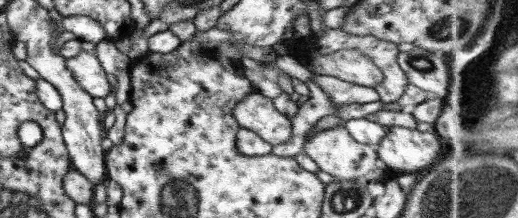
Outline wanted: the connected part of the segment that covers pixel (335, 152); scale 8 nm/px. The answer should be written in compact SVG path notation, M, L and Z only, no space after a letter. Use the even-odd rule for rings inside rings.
M345 127L329 128L315 132L303 146L308 157L311 157L324 173L330 173L338 180L366 180L384 182L387 165L378 157L375 147L358 143Z

